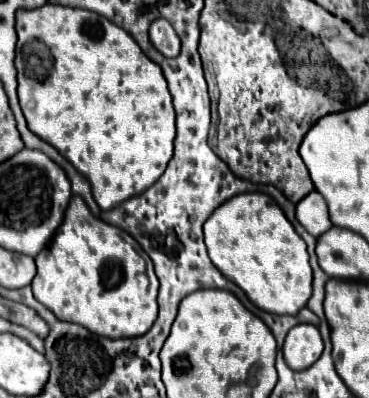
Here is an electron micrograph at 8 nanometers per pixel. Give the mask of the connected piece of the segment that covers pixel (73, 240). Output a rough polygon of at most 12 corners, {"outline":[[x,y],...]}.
{"outline":[[70,199],[34,297],[110,339],[158,317],[152,259]]}

